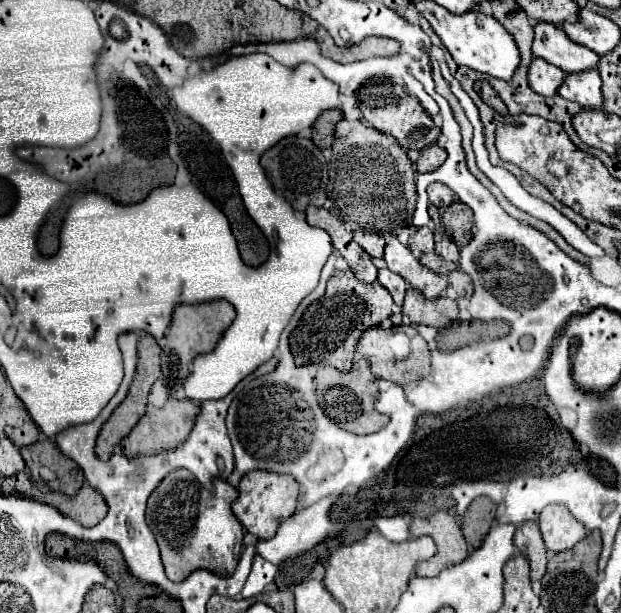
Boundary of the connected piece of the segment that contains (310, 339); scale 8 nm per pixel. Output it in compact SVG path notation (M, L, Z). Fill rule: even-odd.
M350 270L334 272L328 280L326 294L308 306L298 326L290 332L290 350L296 360L296 366L316 362L334 366L340 372L352 370L352 356L362 332L380 326L386 318L390 318L392 304L394 300L390 292L378 282L364 284ZM348 302L352 306L348 306Z

